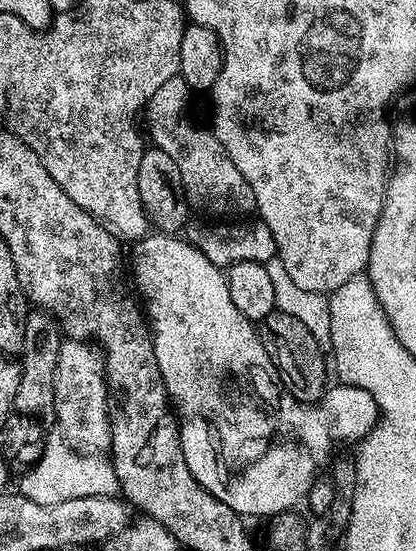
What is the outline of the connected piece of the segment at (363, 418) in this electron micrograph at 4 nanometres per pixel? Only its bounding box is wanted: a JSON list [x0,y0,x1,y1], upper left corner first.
[130,234,378,518]

